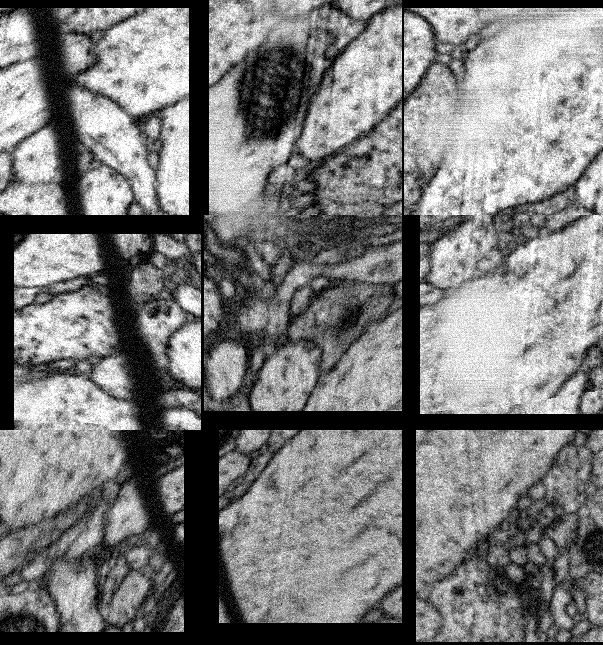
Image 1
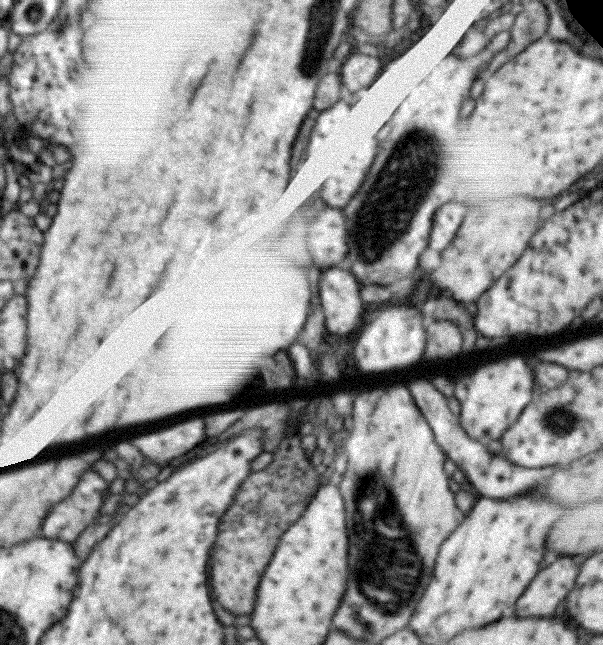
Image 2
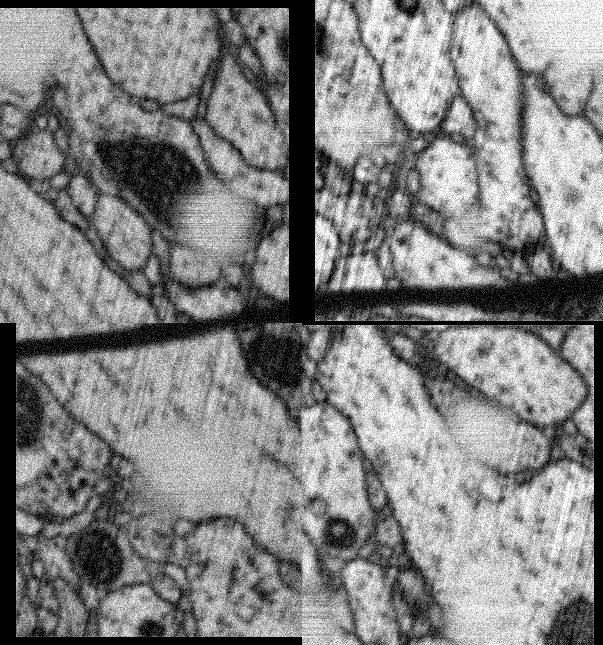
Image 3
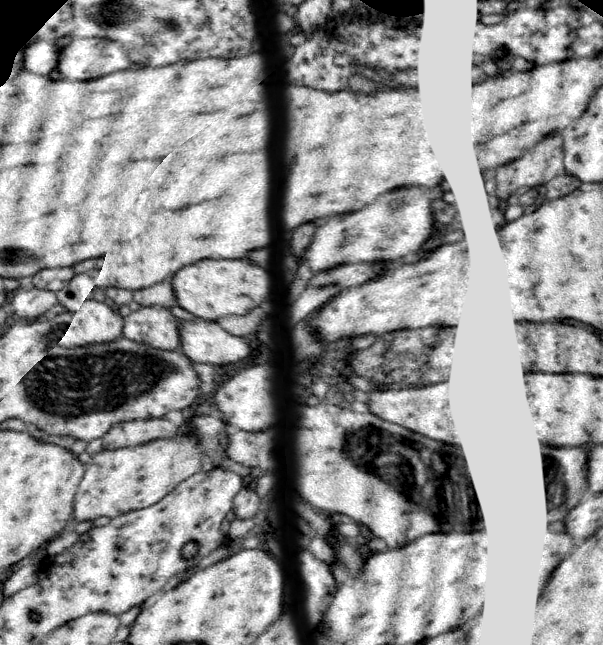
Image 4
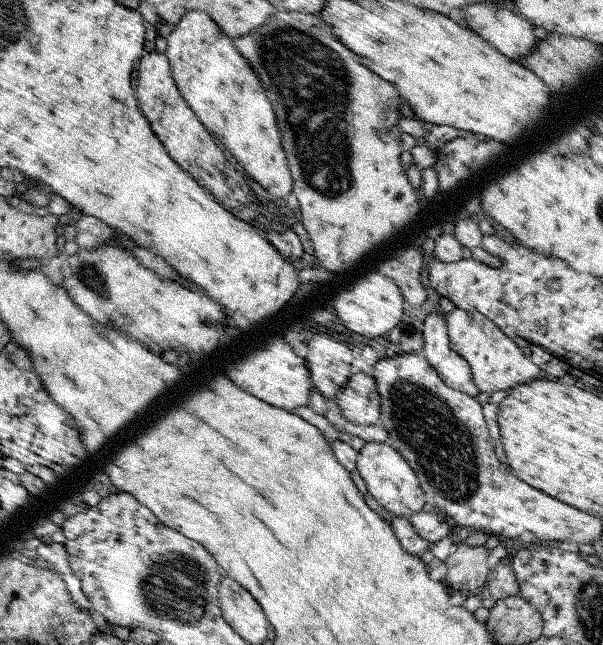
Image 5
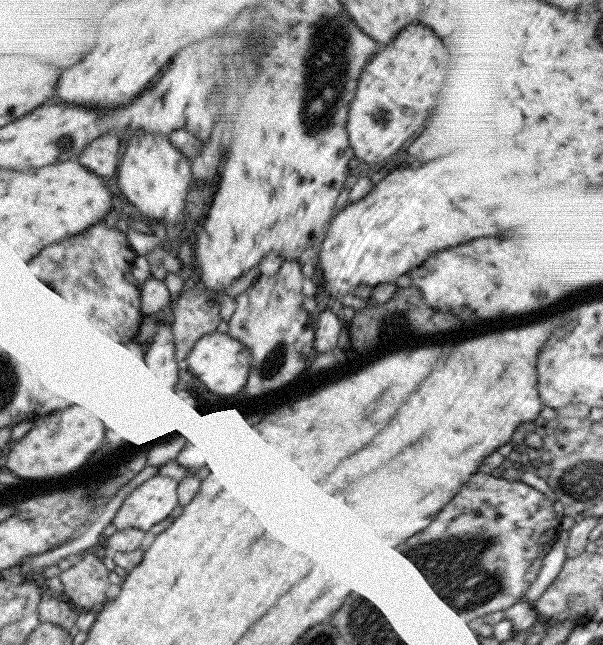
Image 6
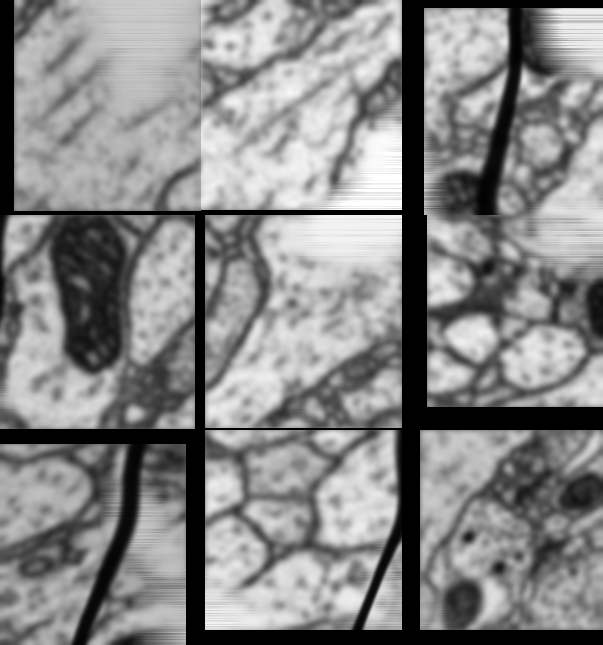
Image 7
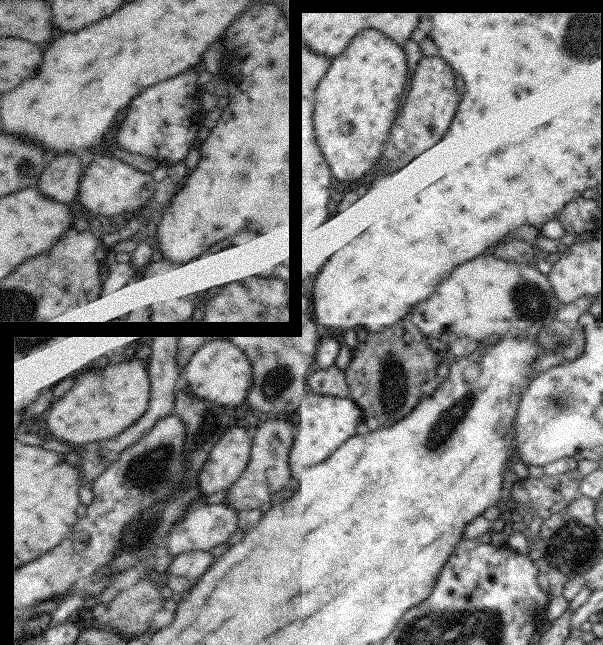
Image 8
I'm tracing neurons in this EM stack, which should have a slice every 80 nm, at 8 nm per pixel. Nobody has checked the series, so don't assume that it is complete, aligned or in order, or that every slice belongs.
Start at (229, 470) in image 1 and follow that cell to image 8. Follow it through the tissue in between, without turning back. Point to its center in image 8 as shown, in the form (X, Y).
(210, 525)

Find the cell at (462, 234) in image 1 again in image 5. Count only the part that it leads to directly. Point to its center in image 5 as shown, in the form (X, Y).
(111, 287)

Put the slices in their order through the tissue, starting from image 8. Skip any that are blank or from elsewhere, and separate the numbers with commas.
8, 6, 3, 5, 7, 4, 2, 1

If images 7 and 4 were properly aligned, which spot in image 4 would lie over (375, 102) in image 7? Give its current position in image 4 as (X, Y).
(369, 93)

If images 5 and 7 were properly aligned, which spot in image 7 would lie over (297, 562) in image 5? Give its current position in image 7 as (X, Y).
(114, 115)

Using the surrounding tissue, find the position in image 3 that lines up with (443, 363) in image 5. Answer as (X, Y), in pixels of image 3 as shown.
(230, 176)

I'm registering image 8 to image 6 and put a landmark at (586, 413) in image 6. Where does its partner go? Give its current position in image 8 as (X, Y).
(575, 469)

